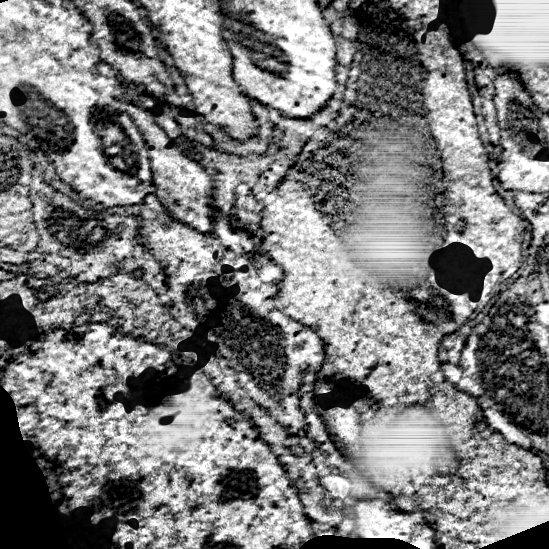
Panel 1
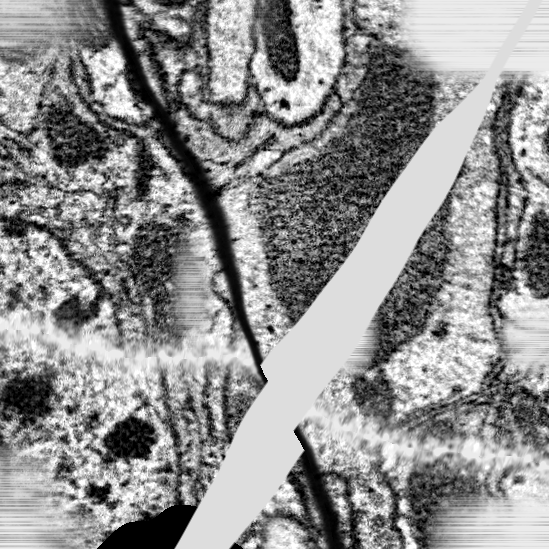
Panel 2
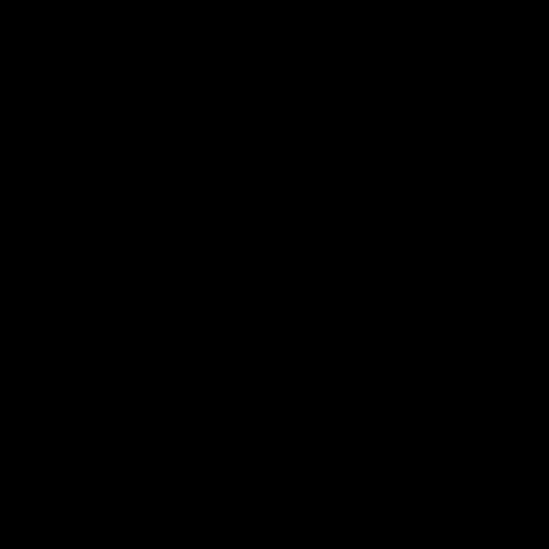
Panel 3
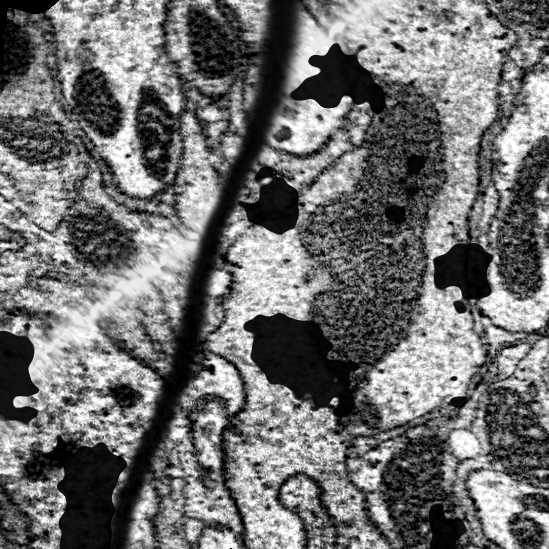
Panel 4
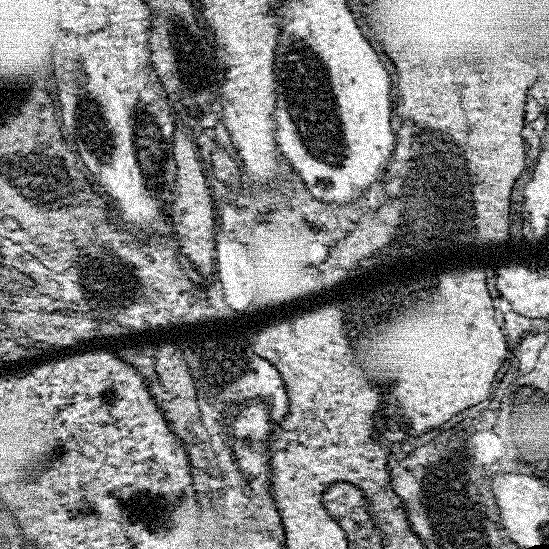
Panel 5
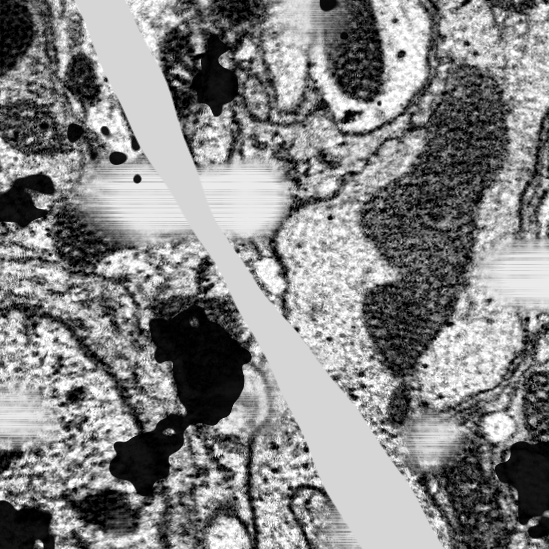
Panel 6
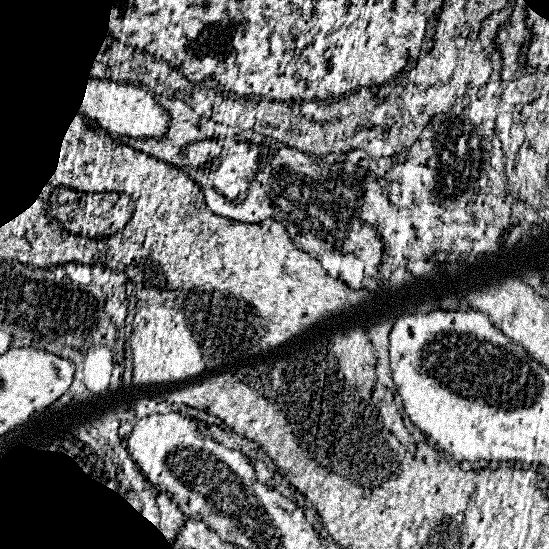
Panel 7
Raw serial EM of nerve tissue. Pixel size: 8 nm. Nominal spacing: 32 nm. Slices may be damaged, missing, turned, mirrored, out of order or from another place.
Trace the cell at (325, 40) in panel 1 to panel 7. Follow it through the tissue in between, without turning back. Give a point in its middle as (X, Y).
(468, 389)

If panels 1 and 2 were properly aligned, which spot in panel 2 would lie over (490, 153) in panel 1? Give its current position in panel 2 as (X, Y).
(500, 275)

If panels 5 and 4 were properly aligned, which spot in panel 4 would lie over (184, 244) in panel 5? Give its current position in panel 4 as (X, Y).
(186, 215)

